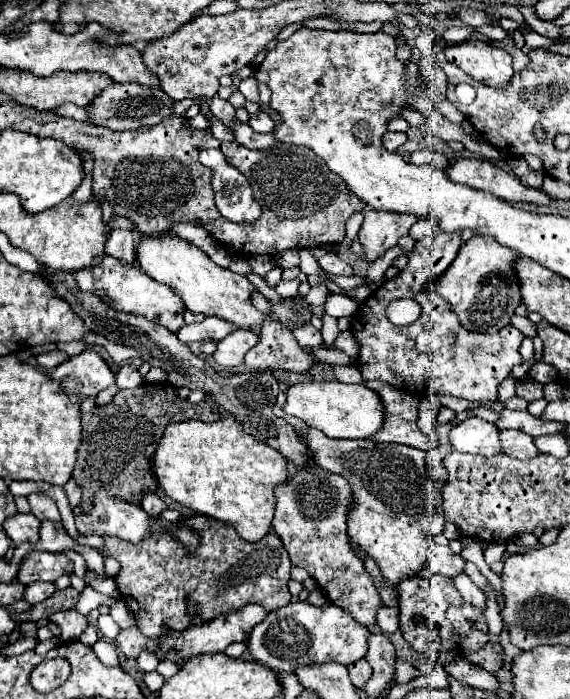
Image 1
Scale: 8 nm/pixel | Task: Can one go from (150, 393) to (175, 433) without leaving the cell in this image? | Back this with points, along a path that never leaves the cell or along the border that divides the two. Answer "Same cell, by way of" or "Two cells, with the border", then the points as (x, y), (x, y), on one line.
Two cells, with the border (159, 487), (158, 481), (155, 479), (151, 469), (151, 457), (158, 447), (164, 430), (170, 424), (193, 419), (202, 422), (215, 422), (223, 415)

